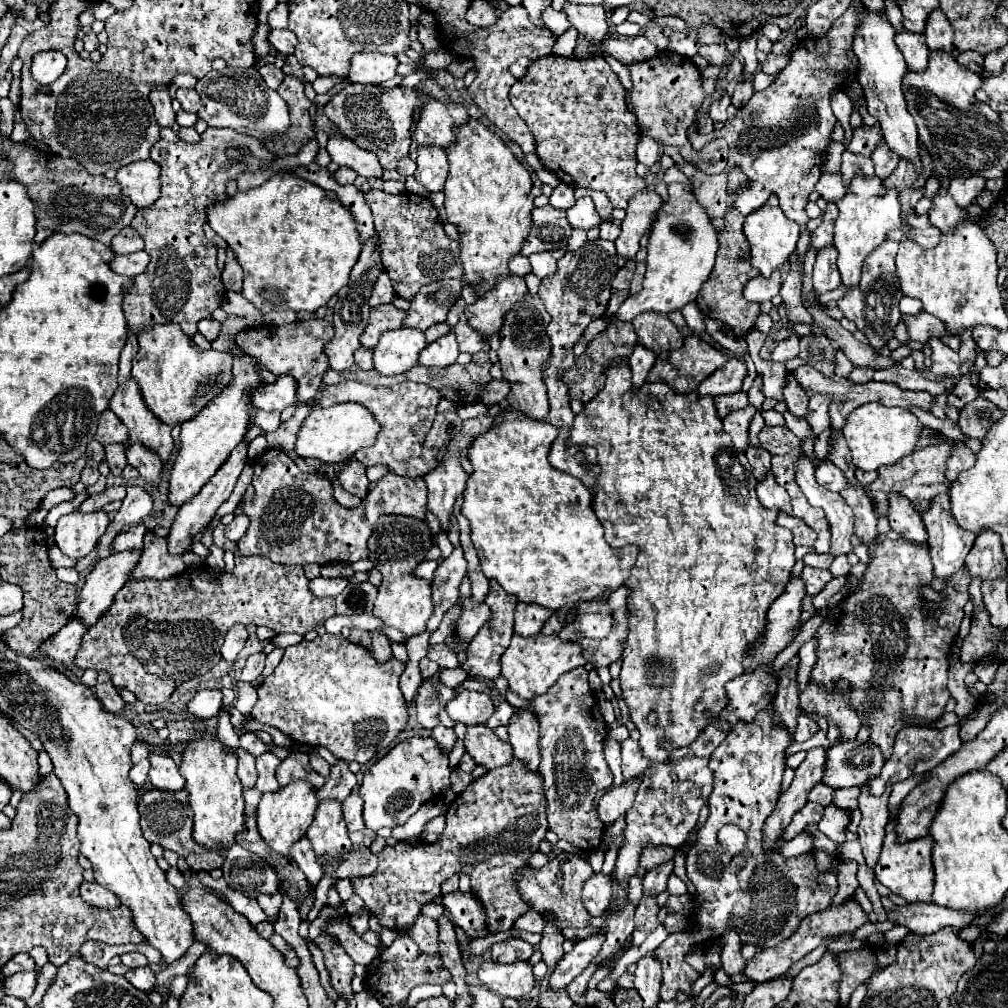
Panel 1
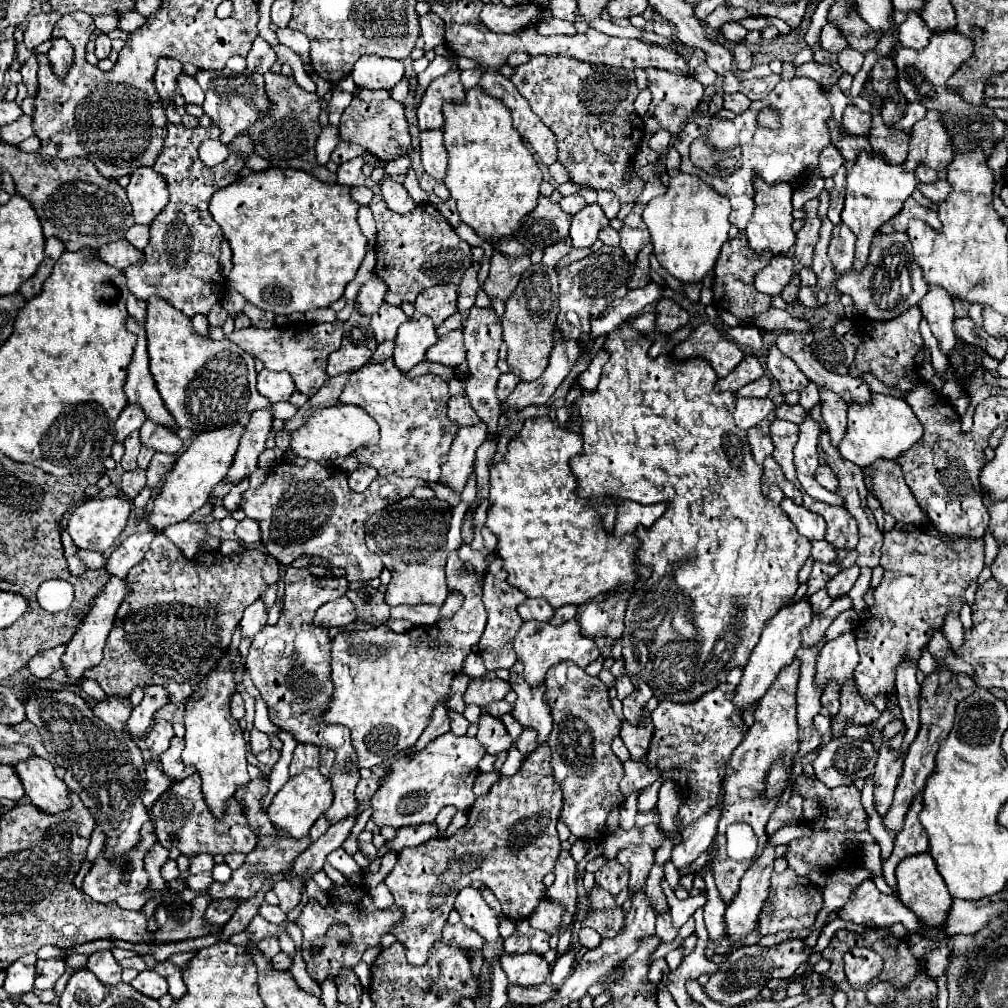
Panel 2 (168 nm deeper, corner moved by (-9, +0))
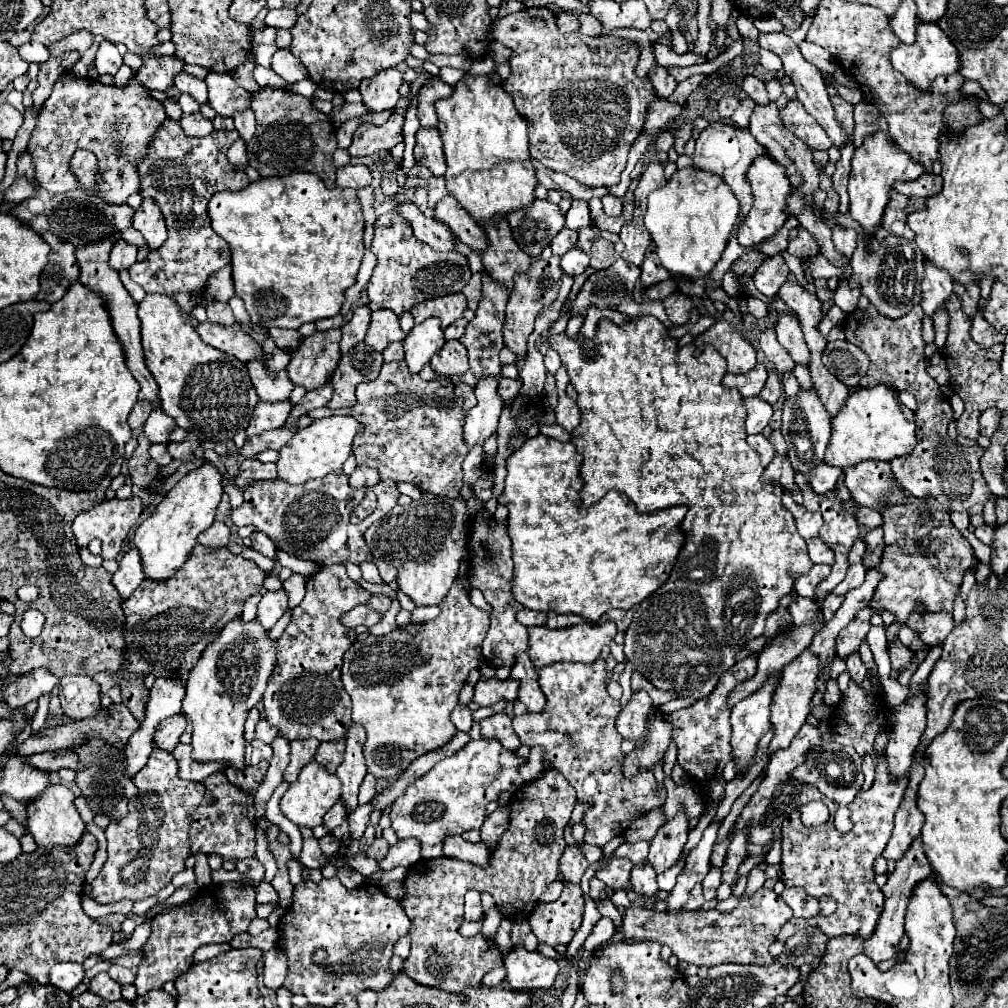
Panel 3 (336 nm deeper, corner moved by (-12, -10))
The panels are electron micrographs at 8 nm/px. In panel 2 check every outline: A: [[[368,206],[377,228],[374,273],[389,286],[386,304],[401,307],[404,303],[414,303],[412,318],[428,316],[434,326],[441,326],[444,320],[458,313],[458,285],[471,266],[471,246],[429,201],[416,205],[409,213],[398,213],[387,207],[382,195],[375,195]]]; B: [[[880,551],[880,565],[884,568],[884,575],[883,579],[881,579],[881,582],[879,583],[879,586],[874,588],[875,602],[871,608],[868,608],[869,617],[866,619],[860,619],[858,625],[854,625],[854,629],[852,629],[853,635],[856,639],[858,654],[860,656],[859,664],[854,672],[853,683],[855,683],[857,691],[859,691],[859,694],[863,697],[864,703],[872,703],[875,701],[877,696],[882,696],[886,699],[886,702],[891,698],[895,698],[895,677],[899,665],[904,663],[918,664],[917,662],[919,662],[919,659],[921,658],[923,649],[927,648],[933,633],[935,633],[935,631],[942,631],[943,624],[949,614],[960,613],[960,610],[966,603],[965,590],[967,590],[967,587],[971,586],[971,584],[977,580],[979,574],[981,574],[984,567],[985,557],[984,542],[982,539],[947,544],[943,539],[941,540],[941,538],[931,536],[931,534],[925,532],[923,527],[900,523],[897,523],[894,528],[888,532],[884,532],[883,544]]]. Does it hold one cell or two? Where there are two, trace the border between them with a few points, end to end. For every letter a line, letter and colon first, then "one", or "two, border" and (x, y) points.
A: two, border (457, 285), (451, 282), (439, 282), (431, 285), (425, 288), (414, 299), (414, 302)
B: one

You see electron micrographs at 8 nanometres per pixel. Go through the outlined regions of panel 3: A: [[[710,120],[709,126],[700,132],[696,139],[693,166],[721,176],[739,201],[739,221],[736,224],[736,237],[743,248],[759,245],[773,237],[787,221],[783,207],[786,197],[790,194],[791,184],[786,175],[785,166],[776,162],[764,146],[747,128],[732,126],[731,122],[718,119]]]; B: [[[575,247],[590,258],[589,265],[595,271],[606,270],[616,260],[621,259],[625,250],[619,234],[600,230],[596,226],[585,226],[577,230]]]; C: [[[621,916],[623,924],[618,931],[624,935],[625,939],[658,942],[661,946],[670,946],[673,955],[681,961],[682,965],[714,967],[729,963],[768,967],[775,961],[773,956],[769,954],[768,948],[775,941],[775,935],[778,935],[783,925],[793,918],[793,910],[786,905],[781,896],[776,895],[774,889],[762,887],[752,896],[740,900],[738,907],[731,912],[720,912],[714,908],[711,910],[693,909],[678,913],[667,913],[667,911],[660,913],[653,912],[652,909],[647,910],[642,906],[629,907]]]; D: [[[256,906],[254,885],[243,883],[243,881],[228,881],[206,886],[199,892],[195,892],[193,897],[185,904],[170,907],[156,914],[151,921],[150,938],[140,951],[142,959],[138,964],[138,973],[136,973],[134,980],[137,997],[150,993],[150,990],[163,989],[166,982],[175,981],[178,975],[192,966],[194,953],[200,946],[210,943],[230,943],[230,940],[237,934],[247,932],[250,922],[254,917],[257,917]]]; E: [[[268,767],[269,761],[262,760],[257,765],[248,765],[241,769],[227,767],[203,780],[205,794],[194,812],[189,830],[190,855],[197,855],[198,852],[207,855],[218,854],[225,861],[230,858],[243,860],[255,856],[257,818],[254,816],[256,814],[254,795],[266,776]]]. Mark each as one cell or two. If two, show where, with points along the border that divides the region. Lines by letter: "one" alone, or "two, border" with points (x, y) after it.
A: two, border (766, 153), (761, 153), (745, 172), (751, 200), (750, 207), (740, 220)
B: one
C: one
D: one
E: two, border (223, 771), (232, 783), (253, 795)

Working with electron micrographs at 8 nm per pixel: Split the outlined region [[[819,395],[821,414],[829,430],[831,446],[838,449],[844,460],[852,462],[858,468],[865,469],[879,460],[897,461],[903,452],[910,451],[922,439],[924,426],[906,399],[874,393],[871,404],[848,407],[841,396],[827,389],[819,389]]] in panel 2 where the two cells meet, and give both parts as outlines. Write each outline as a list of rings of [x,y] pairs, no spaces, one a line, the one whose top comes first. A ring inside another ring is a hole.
[[[819,389],[820,404],[822,404],[823,422],[829,430],[831,446],[838,448],[839,443],[847,434],[848,405],[844,403],[841,396],[835,395],[827,389]]]
[[[874,393],[873,402],[869,405],[852,405],[848,407],[847,434],[839,443],[838,452],[844,460],[865,469],[879,460],[897,461],[903,452],[910,451],[918,444],[924,433],[924,426],[906,399],[886,394]]]

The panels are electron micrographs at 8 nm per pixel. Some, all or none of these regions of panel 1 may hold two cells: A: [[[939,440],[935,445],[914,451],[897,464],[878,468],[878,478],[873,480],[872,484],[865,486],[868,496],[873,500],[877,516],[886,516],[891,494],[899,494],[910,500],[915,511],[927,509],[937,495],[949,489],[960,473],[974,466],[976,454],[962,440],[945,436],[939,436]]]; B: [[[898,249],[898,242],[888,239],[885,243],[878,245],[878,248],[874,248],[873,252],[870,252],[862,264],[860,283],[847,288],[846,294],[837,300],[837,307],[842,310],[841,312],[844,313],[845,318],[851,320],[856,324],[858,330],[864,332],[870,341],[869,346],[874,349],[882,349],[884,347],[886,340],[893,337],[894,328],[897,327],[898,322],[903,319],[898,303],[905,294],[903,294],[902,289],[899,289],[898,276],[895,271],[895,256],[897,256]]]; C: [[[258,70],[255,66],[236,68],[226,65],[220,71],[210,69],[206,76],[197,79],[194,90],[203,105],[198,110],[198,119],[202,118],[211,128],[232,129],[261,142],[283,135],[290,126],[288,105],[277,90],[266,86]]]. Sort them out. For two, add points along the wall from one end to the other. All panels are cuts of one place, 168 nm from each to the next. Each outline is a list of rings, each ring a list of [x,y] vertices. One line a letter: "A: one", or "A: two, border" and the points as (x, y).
A: two, border (940, 441), (946, 440), (952, 446), (944, 471), (945, 480), (949, 485)
B: one
C: one

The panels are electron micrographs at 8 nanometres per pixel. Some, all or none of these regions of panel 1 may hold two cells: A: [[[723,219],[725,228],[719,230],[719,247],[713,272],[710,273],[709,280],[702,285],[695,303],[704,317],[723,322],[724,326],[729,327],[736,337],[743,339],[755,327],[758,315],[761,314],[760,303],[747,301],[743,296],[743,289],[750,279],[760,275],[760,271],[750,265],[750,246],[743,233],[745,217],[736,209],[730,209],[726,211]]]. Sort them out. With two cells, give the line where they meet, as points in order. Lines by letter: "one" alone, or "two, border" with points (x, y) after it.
A: one

